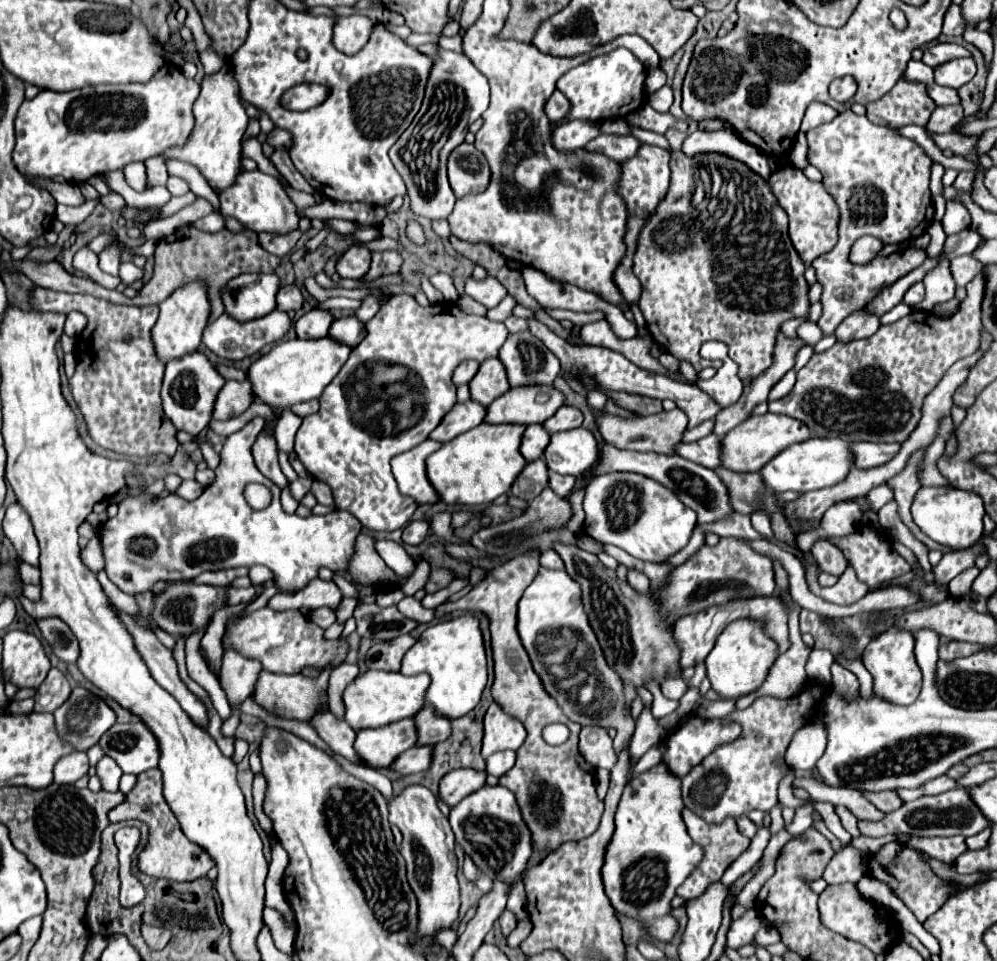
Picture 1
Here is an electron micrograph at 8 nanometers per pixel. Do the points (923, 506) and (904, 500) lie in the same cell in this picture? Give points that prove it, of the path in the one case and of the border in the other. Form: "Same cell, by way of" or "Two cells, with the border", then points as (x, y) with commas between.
Two cells, with the border (922, 487), (917, 492), (911, 506), (912, 517), (917, 526), (934, 541)

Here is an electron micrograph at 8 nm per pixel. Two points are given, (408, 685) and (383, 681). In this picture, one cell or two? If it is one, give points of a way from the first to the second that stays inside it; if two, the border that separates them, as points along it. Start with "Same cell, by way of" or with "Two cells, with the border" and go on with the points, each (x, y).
Same cell, by way of (396, 685)

